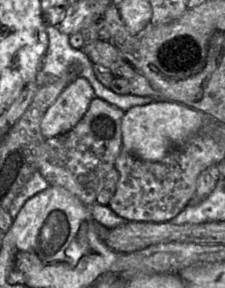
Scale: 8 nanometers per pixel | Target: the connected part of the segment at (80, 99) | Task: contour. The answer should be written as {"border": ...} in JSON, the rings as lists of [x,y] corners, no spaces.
{"border":[[[78,77],[72,81],[44,114],[40,124],[43,137],[52,138],[74,128],[95,97],[88,80]]]}

